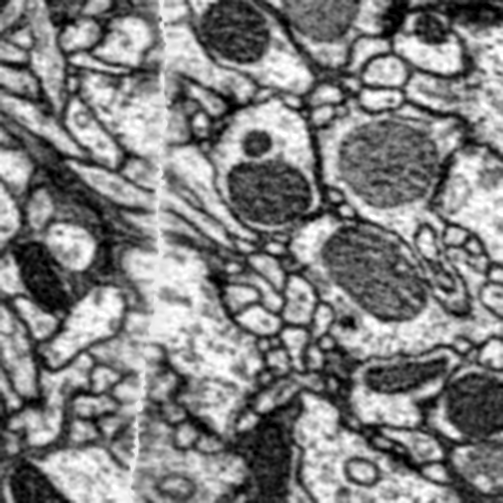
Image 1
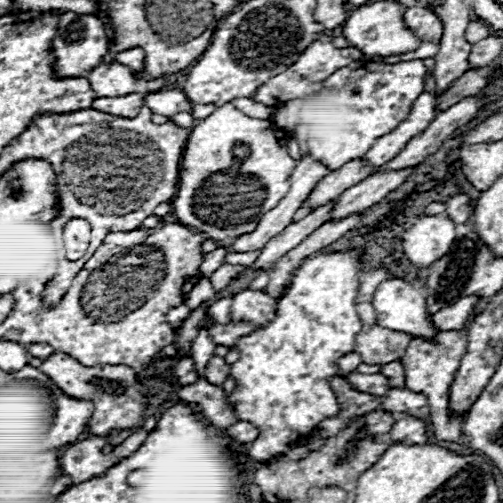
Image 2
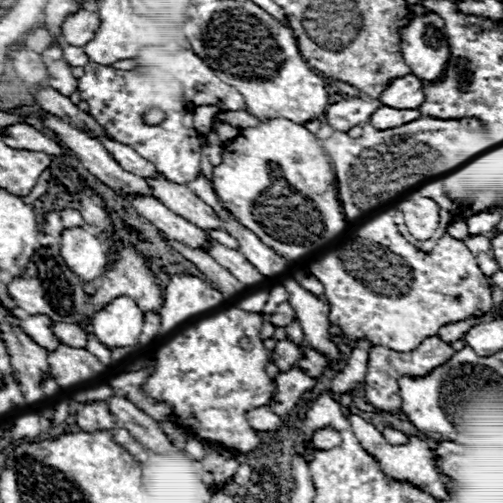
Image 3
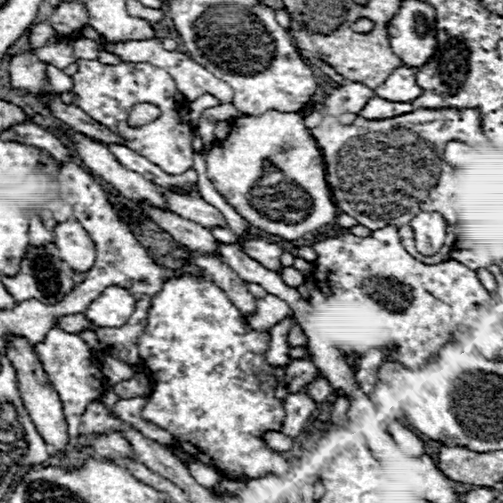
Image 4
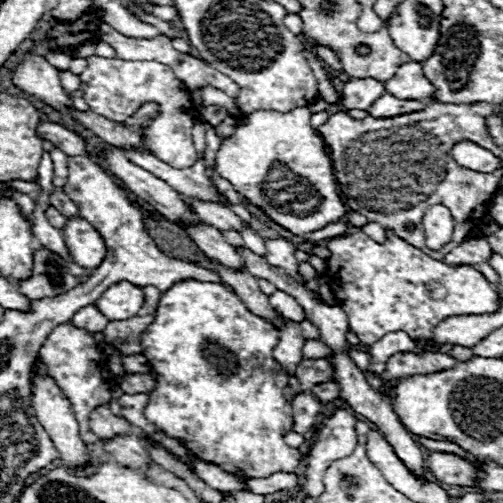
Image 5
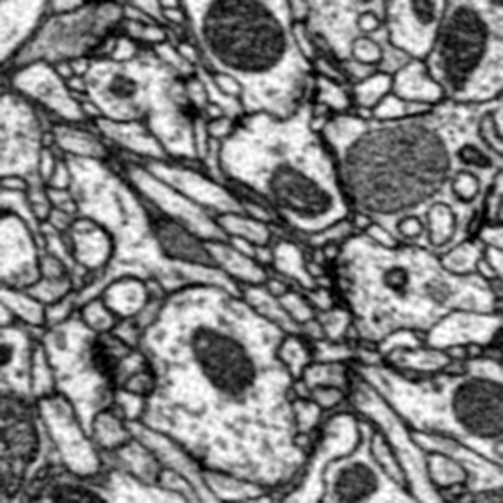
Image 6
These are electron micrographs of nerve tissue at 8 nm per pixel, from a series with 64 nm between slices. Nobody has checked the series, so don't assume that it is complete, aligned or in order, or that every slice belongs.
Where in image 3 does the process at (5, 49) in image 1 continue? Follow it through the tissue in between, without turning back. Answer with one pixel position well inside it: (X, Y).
(29, 66)

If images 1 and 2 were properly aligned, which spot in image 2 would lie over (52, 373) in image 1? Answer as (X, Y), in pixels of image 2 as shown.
(450, 365)

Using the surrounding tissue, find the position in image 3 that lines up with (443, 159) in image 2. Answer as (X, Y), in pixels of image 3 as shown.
(63, 167)

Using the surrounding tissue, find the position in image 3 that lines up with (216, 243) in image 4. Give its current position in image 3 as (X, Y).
(229, 254)

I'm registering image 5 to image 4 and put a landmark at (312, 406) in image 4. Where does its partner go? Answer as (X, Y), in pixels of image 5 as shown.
(317, 402)

